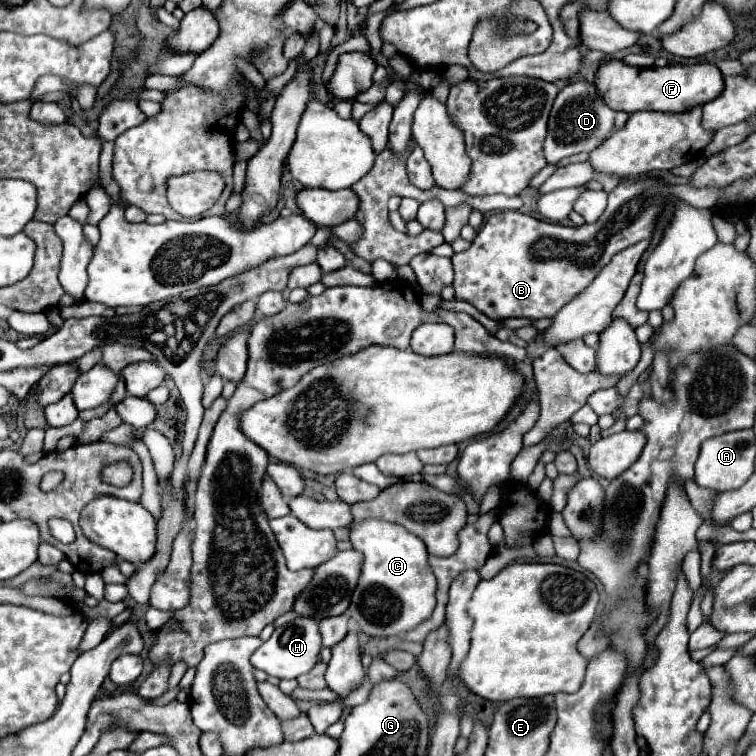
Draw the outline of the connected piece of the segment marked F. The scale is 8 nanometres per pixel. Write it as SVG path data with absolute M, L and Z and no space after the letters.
M606 60L596 70L596 92L600 98L612 108L622 110L626 114L638 110L658 110L658 112L684 112L686 108L706 104L714 100L722 92L722 72L714 62L698 62L698 64L674 64L674 66L652 66L638 68L630 66L622 60Z

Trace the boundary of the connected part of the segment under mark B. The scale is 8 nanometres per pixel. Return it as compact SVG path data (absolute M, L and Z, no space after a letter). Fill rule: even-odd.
M650 174L620 182L608 194L608 206L604 214L594 224L584 224L584 226L562 226L554 222L544 222L520 210L506 210L506 212L496 212L488 216L482 230L478 230L478 236L474 238L472 246L452 256L456 300L470 302L492 320L498 320L498 318L504 320L512 316L538 320L544 316L554 316L566 302L570 302L578 292L582 292L596 278L596 274L610 262L610 258L616 252L644 238L652 238L656 222L664 212L664 206L668 204L668 200L672 198L670 186L672 184L668 184L664 178L650 176Z

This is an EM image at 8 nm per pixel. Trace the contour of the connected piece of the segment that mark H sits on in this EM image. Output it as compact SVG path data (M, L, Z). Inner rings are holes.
M298 616L286 626L278 626L270 640L266 640L254 654L252 654L252 666L264 670L268 676L276 678L298 678L306 672L310 672L316 662L318 654L322 650L322 640L320 640L320 628L318 622L308 618L308 616Z

